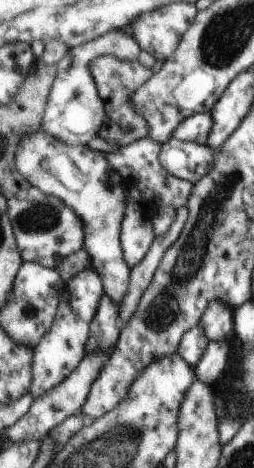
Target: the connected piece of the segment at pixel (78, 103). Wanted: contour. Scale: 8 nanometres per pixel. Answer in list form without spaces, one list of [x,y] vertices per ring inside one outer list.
[[[123,29],[113,30],[104,36],[95,38],[85,45],[69,48],[66,56],[56,63],[57,80],[54,81],[53,90],[49,94],[49,102],[41,130],[46,134],[54,134],[70,145],[87,145],[90,140],[98,138],[100,128],[106,122],[106,108],[98,96],[96,83],[90,69],[92,61],[99,56],[116,56],[120,60],[139,60],[141,48],[132,38],[132,35]]]

